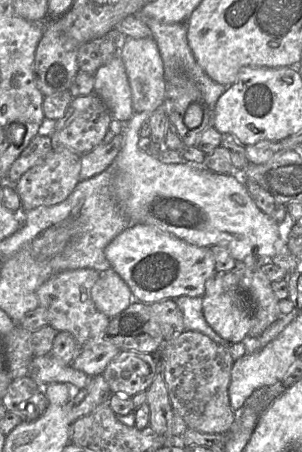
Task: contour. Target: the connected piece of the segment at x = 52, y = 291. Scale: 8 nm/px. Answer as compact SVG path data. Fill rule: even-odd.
M90 268L65 270L50 277L37 289L39 306L46 310L49 317L49 325L58 332L69 332L78 344L78 353L71 363L72 367L89 377L102 375L108 363L121 351L108 337L107 328L110 318L96 308L91 298L91 289L99 276L100 273L98 271Z

